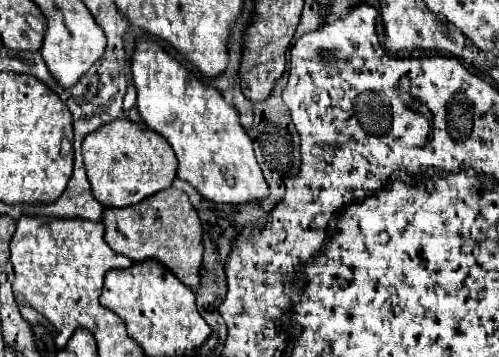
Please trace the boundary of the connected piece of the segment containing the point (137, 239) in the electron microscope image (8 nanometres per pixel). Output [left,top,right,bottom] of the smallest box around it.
[104,187,202,289]

